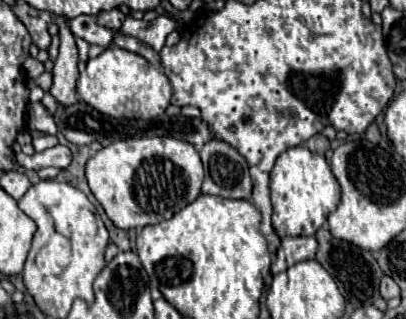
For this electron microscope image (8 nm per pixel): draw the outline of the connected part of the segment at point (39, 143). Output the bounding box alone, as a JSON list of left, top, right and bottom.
[32,136,59,152]

